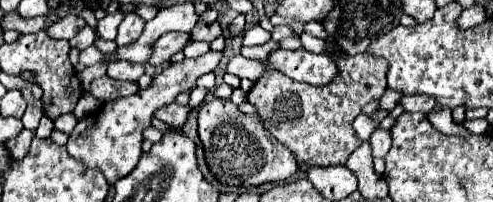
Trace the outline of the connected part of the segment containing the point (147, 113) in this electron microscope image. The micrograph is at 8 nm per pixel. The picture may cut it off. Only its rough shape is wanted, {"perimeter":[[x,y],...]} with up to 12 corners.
{"perimeter":[[170,63],[152,85],[78,121],[68,153],[110,185],[142,155],[154,111],[218,67]]}

